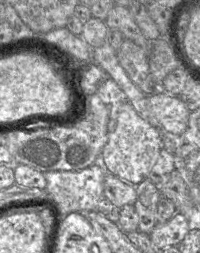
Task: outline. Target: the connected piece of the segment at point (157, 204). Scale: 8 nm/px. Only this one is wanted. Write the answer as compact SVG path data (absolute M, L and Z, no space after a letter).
M149 179L136 185L137 197L132 204L139 217L138 231L150 234L160 223L170 220L178 212L172 201L165 198Z

